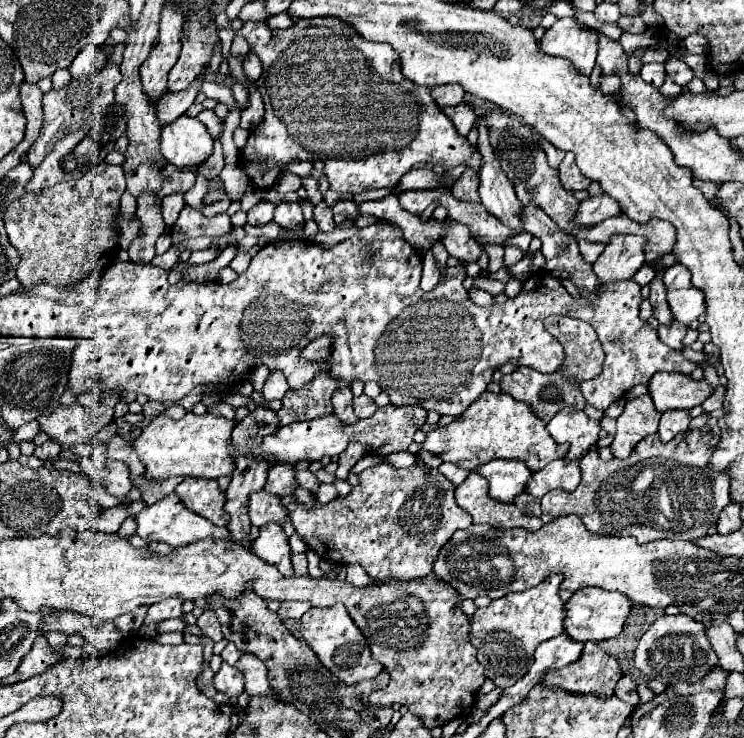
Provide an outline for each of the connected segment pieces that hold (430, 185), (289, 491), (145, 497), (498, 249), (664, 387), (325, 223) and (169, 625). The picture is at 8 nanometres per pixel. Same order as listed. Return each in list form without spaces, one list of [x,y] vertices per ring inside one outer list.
[[[410,169],[400,183],[396,185],[396,193],[402,191],[426,191],[426,189],[434,189],[446,183],[446,175],[442,175],[442,179],[438,179],[434,175],[434,171],[430,169]]]
[[[276,463],[276,467],[272,467],[272,471],[268,471],[268,479],[266,479],[264,489],[268,493],[276,493],[280,497],[294,495],[294,491],[298,489],[298,483],[294,477],[294,465]]]
[[[130,465],[130,479],[134,483],[134,487],[142,493],[142,501],[146,505],[152,505],[160,499],[164,499],[166,495],[170,495],[176,485],[184,479],[184,477],[174,477],[174,479],[166,479],[166,481],[154,481],[154,479],[144,479],[144,465],[142,465],[142,473],[138,465]]]
[[[482,245],[490,257],[490,271],[498,271],[504,265],[504,245]]]
[[[656,373],[648,387],[650,397],[660,413],[670,409],[692,409],[702,405],[712,395],[708,381],[694,381],[684,373]]]
[[[320,201],[314,207],[314,221],[318,223],[320,231],[334,231],[336,229],[336,223],[332,219],[332,209],[324,201]]]
[[[168,619],[168,621],[164,621],[164,623],[158,625],[160,633],[168,633],[168,631],[184,633],[184,629],[186,629],[186,621],[184,619]]]

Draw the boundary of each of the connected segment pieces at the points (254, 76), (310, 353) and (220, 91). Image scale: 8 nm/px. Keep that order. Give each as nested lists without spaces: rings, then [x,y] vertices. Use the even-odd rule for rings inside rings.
[[[249,51],[247,60],[243,63],[243,71],[248,80],[256,82],[262,74],[262,64],[258,56],[253,52]]]
[[[320,335],[300,351],[300,359],[320,363],[320,361],[328,361],[330,353],[332,353],[332,335]]]
[[[203,81],[200,92],[204,93],[208,98],[219,100],[231,109],[235,104],[235,99],[229,87],[216,82]]]

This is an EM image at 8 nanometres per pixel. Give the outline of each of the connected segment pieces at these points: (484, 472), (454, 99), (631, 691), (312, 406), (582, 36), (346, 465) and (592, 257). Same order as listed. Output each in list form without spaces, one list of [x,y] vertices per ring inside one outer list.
[[[490,461],[476,467],[476,473],[488,481],[488,495],[496,501],[512,503],[518,493],[524,491],[524,483],[530,479],[528,467],[520,461]]]
[[[458,83],[450,85],[440,85],[432,87],[432,97],[438,107],[448,107],[448,105],[460,105],[464,99],[464,89]]]
[[[624,675],[620,679],[620,683],[616,685],[616,691],[614,691],[616,697],[620,697],[622,701],[630,703],[632,707],[636,707],[640,703],[640,697],[638,697],[638,691],[636,691],[636,683],[630,679],[630,675]]]
[[[318,373],[308,385],[300,389],[290,389],[282,399],[280,425],[288,425],[294,421],[324,417],[332,413],[332,393],[336,391],[336,379],[328,373]]]
[[[561,18],[546,31],[540,47],[546,55],[570,59],[578,71],[590,75],[598,55],[598,31],[575,18]]]
[[[352,443],[352,447],[348,447],[344,451],[344,455],[340,455],[340,461],[338,461],[338,471],[336,471],[336,477],[338,479],[348,479],[348,473],[350,469],[364,457],[364,447],[356,447],[356,443]]]
[[[580,241],[580,255],[586,263],[594,263],[602,251],[604,251],[604,245],[594,245],[594,243],[588,243],[588,241]]]

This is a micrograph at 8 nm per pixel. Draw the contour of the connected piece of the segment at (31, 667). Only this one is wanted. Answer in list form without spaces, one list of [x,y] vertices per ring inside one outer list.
[[[38,637],[36,643],[32,645],[32,651],[24,657],[24,663],[20,663],[16,675],[8,675],[8,679],[4,679],[2,685],[10,685],[10,683],[18,683],[18,681],[36,677],[36,675],[44,673],[48,667],[60,663],[62,659],[64,657],[48,645],[46,637]]]

